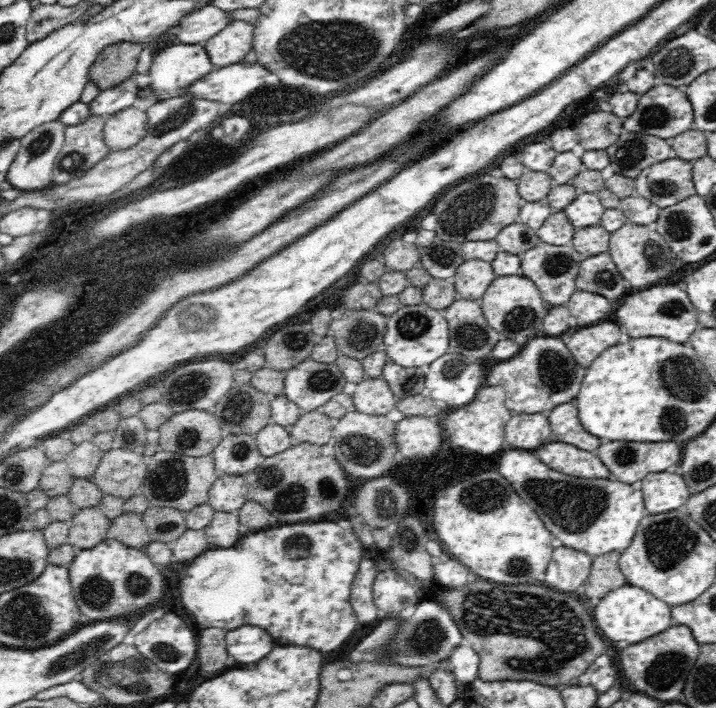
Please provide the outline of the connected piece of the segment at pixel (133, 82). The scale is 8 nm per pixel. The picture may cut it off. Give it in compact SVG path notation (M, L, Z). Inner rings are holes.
M125 78L116 86L100 90L90 102L90 114L109 116L112 113L134 106L141 87L138 78Z

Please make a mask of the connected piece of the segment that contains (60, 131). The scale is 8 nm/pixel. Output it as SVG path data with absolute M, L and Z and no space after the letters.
M62 119L51 120L43 122L37 127L29 130L21 139L21 147L14 159L12 166L10 166L9 183L14 187L40 191L46 188L51 188L52 172L54 172L54 165L64 142L66 142L65 130L67 126Z

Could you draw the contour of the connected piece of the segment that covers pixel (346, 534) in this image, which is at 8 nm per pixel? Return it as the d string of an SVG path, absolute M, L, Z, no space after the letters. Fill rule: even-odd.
M316 520L316 524L280 524L279 526L265 529L264 531L256 532L256 534L246 534L244 540L240 540L236 546L232 548L222 548L222 550L212 550L206 554L200 554L193 558L186 568L186 576L180 580L180 600L184 604L184 610L188 612L186 618L194 620L196 624L200 624L202 628L221 628L226 631L234 630L238 626L244 624L252 624L252 626L260 626L264 630L268 630L276 640L276 644L286 645L306 645L312 648L320 649L320 651L331 652L337 650L356 630L359 622L357 621L354 609L351 605L351 588L353 587L354 579L356 578L360 563L364 559L362 551L364 545L358 537L354 535L352 530L341 528L338 523L326 520Z

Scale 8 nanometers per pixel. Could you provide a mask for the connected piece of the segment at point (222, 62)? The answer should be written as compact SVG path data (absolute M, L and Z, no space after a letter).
M233 21L203 42L209 61L216 68L242 61L253 46L254 29L252 24Z

